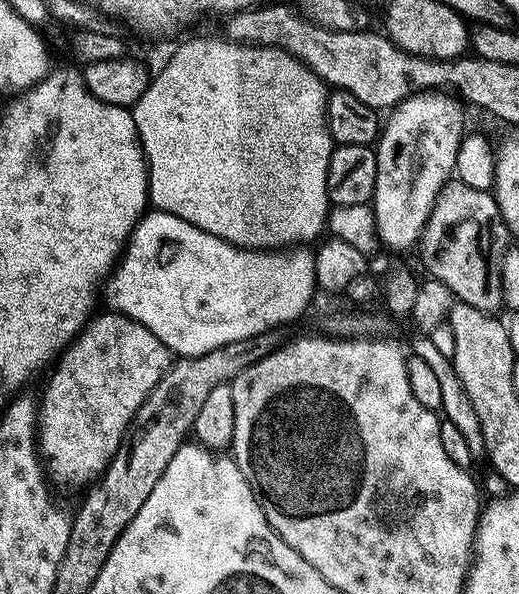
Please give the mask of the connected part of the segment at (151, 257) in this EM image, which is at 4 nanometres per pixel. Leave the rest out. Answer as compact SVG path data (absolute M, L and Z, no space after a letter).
M157 209L151 210L148 214L144 215L142 219L139 220L137 227L134 230L134 234L131 236L127 253L125 254L124 260L118 276L117 273L113 276L114 279L114 301L118 305L117 310L121 312L121 314L125 315L130 319L134 319L140 325L144 325L151 331L152 333L156 333L156 337L160 337L160 341L164 341L164 345L169 349L175 356L178 357L189 357L191 355L203 355L204 353L208 353L212 349L220 349L220 345L228 345L232 341L240 341L241 339L247 339L248 337L252 337L253 335L264 335L267 334L271 329L278 329L274 327L278 327L281 323L290 323L294 318L297 317L298 314L301 313L302 310L305 309L306 306L310 303L310 298L313 297L314 291L316 292L316 284L317 284L317 273L316 273L316 263L315 263L315 252L313 250L306 248L309 246L306 245L298 245L293 249L247 249L245 247L234 247L228 241L224 241L220 237L216 237L212 233L204 233L201 231L199 227L196 225L192 225L188 221L184 221L180 217L176 217L175 215L170 215L166 211L160 211Z

